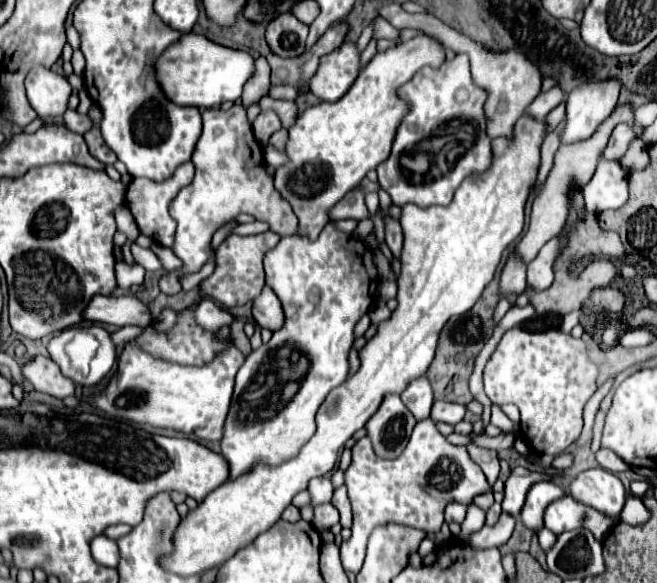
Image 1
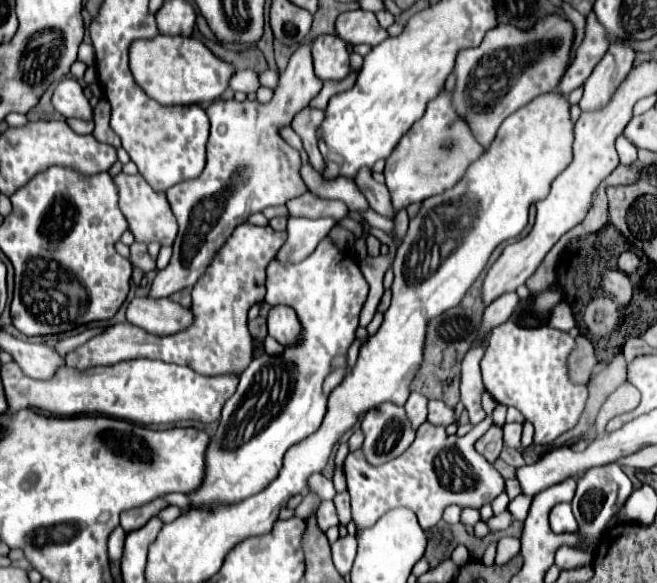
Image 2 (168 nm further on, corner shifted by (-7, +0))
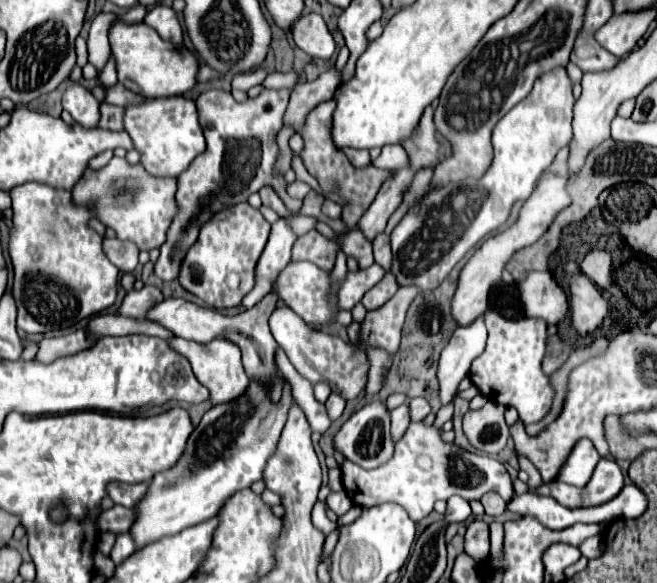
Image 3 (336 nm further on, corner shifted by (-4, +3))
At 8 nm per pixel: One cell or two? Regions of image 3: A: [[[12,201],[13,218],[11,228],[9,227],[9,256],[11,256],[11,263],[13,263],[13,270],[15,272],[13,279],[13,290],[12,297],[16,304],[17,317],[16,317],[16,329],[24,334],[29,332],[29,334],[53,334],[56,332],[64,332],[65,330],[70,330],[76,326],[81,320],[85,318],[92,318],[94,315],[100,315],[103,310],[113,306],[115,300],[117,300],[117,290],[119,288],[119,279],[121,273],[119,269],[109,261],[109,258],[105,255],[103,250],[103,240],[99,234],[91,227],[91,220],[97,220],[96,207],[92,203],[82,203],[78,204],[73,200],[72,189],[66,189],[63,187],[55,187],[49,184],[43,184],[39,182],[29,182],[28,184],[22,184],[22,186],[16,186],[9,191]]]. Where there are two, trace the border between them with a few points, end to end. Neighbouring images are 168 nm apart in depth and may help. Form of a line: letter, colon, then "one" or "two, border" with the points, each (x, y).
A: one

